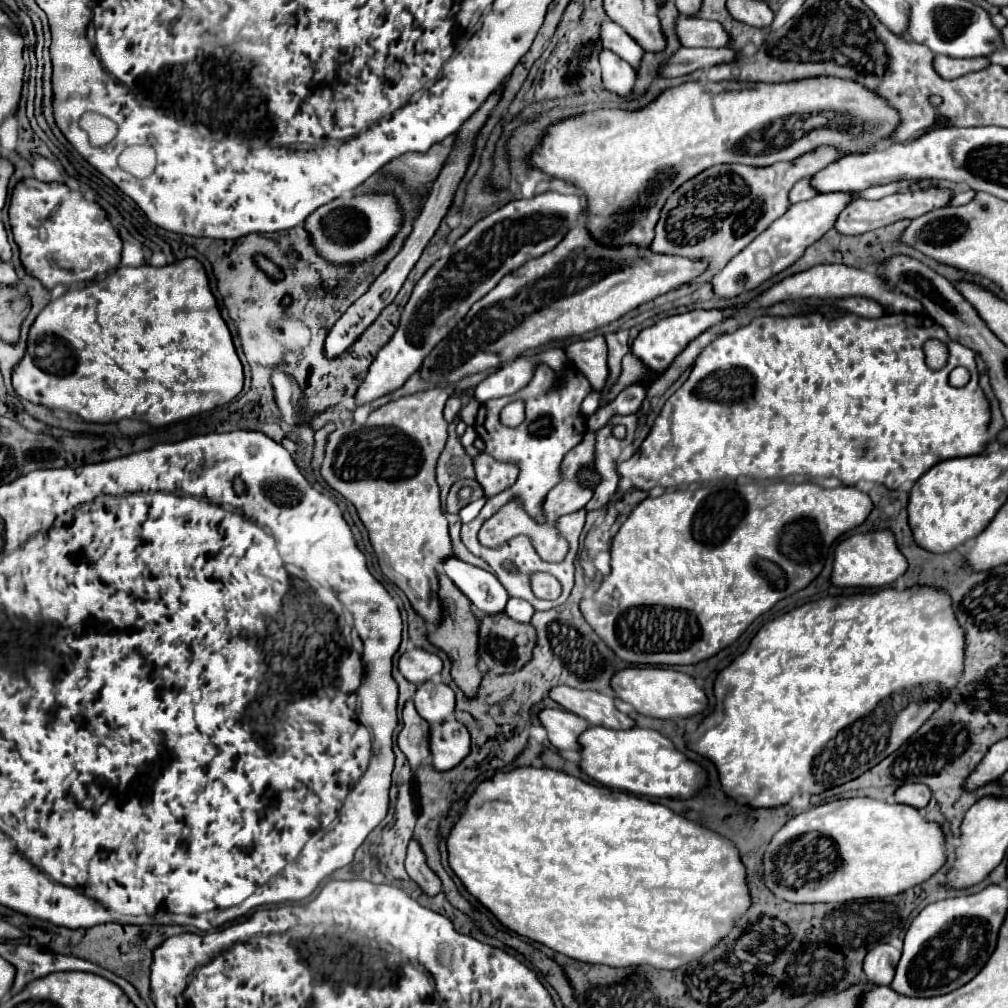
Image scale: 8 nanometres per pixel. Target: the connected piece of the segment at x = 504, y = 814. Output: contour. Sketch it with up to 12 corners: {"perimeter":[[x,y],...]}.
{"perimeter":[[546,766],[448,864],[560,954],[674,970],[746,912],[736,846]]}

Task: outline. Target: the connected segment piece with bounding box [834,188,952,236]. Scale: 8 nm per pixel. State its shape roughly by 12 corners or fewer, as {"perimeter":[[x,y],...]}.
{"perimeter":[[950,190],[854,200],[836,232],[864,234],[946,206]]}

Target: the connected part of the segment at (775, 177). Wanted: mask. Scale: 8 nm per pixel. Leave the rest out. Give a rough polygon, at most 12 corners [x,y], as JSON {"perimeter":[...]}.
{"perimeter":[[842,158],[722,164],[668,198],[652,252],[722,270]]}

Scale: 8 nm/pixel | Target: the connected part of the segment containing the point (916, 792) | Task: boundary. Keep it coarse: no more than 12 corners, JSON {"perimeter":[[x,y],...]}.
{"perimeter":[[906,784],[896,790],[898,804],[922,810],[930,800],[928,786]]}

